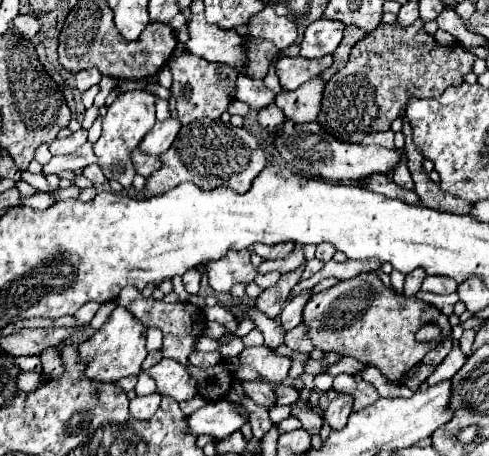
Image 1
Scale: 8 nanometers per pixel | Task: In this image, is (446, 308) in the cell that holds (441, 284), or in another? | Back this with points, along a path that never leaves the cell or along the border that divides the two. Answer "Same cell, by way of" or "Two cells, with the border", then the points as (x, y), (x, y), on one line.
Two cells, with the border (421, 289), (424, 292), (431, 292), (434, 294), (441, 295), (456, 293)

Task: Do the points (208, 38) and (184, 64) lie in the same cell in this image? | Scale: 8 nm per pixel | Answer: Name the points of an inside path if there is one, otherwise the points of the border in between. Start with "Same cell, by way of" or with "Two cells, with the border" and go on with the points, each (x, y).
Two cells, with the border (185, 51), (190, 52), (190, 54), (195, 54), (196, 56), (205, 58), (208, 62), (219, 62), (237, 68), (239, 71), (241, 71)

